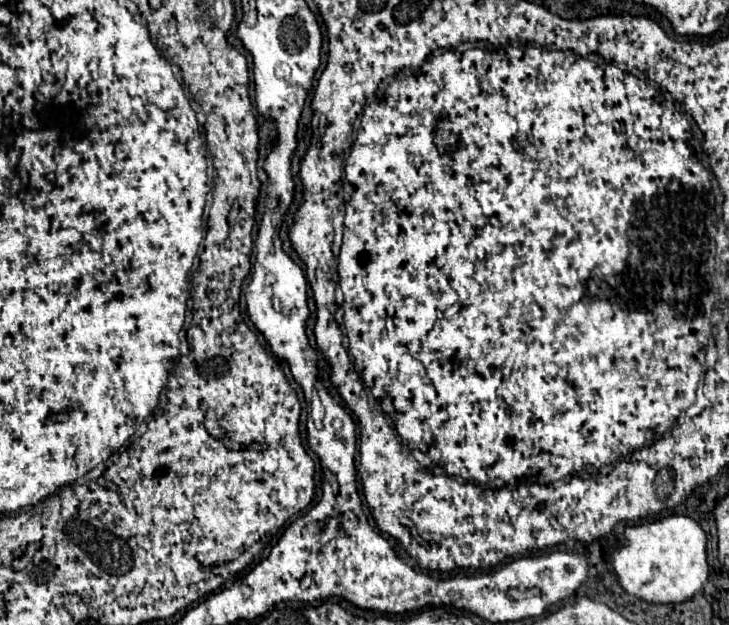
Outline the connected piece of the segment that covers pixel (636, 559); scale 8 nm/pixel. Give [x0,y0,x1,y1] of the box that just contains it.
[612,516,708,604]

